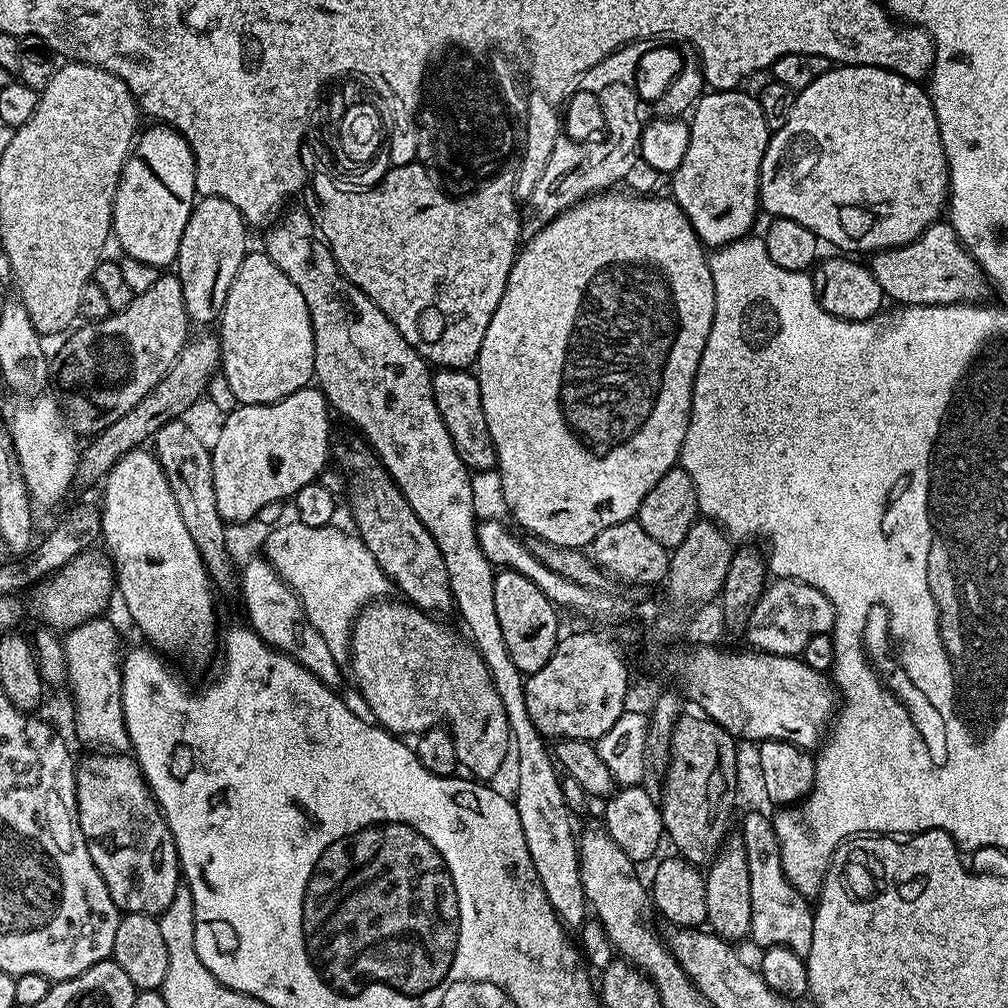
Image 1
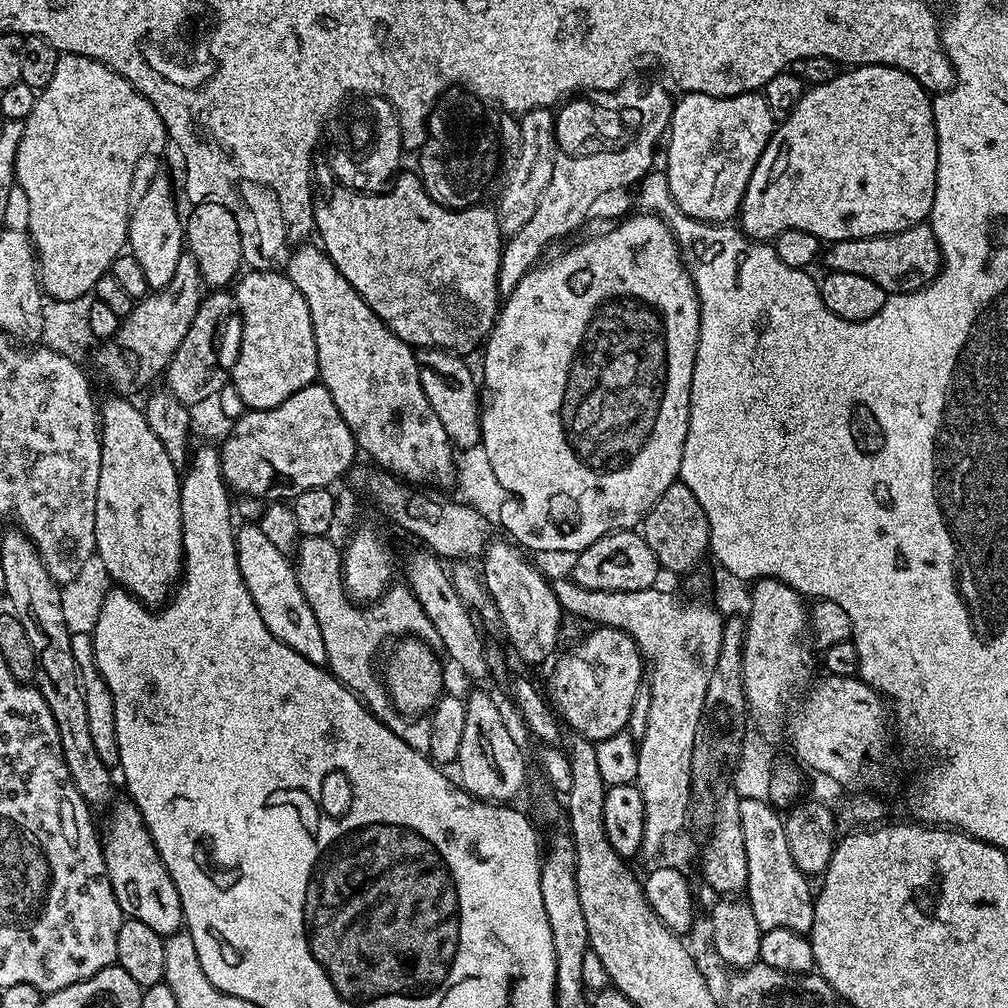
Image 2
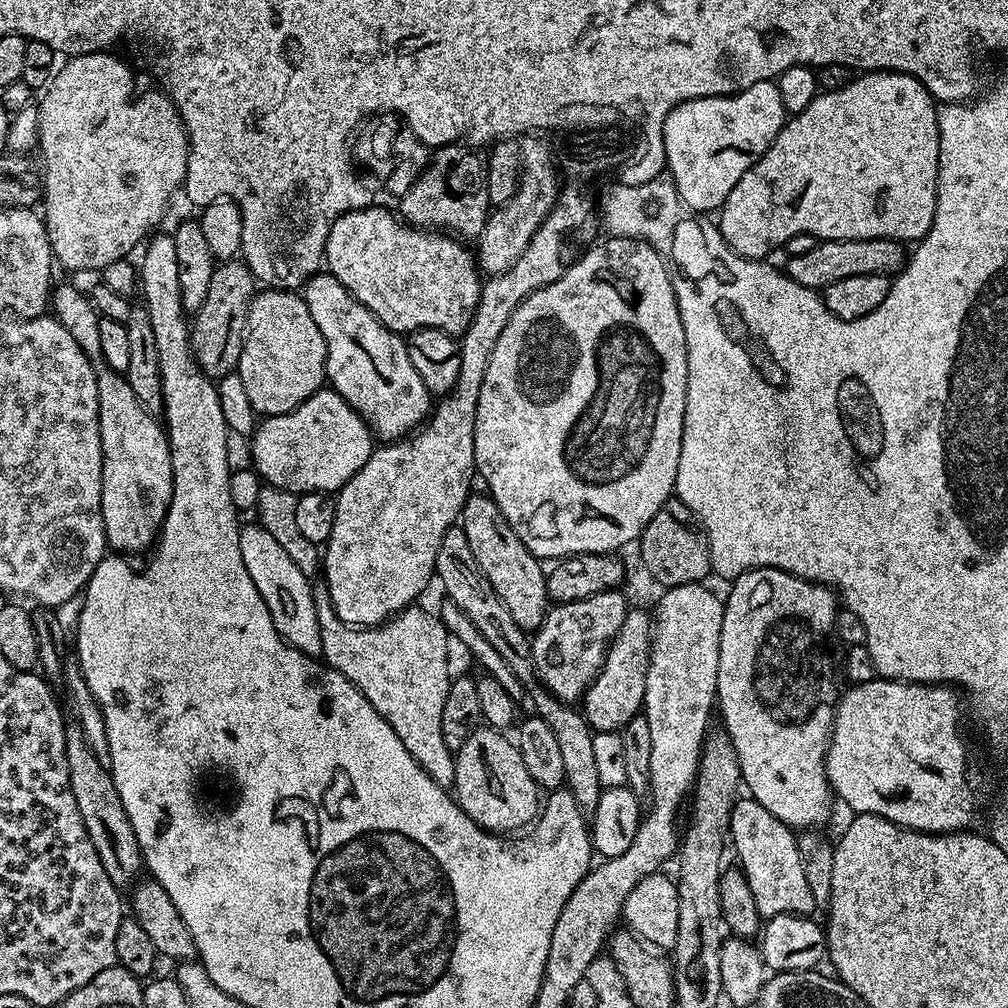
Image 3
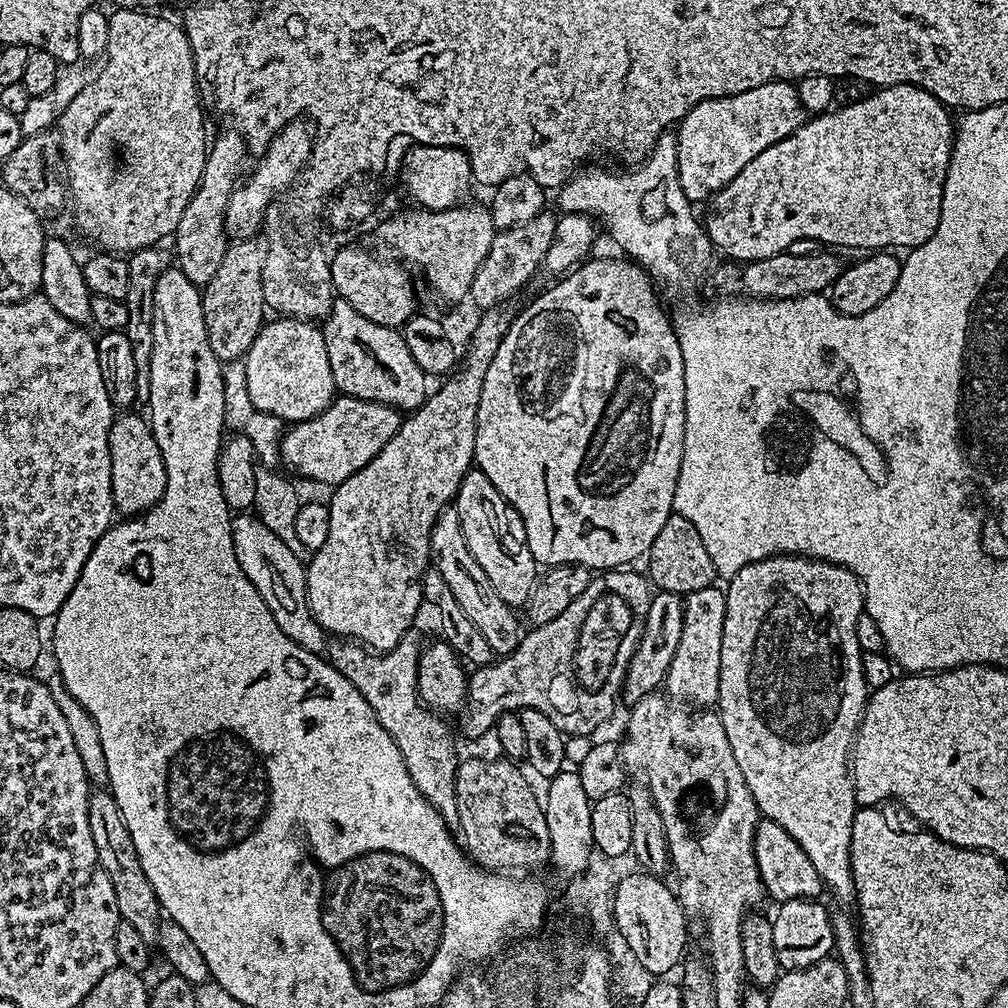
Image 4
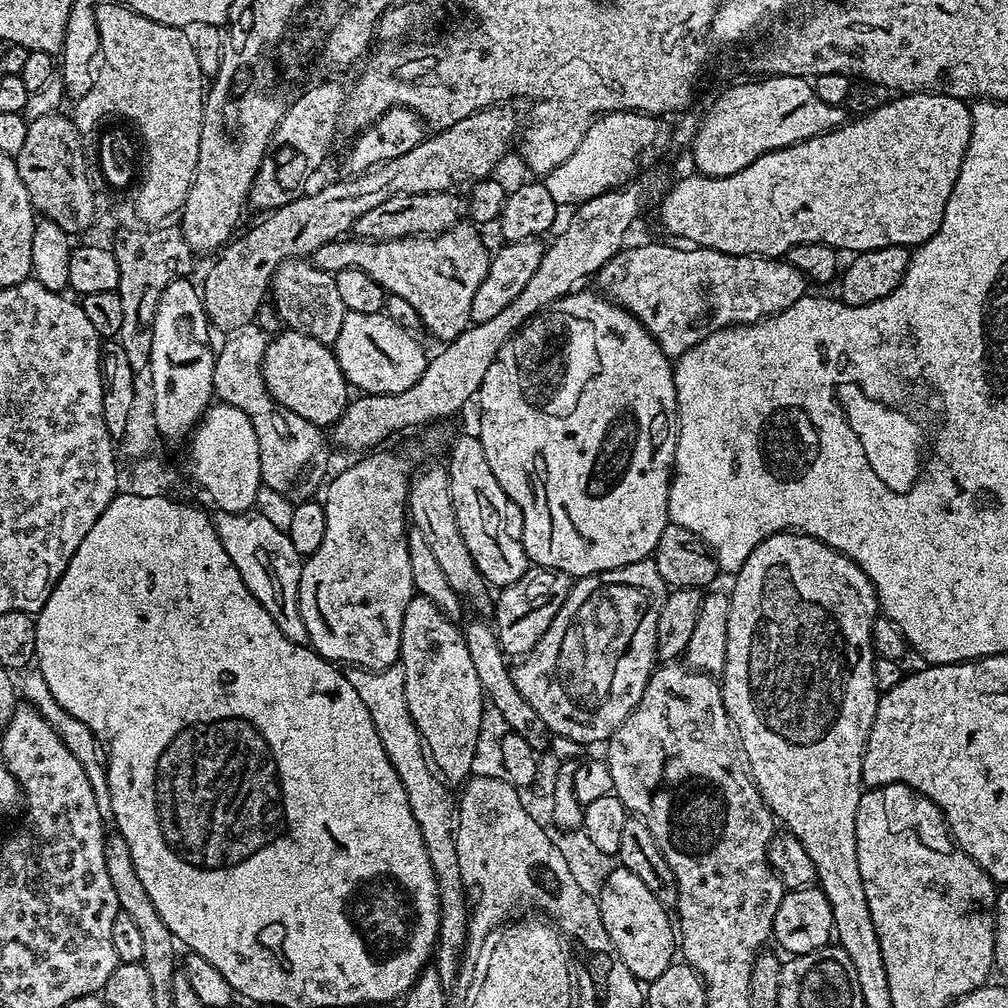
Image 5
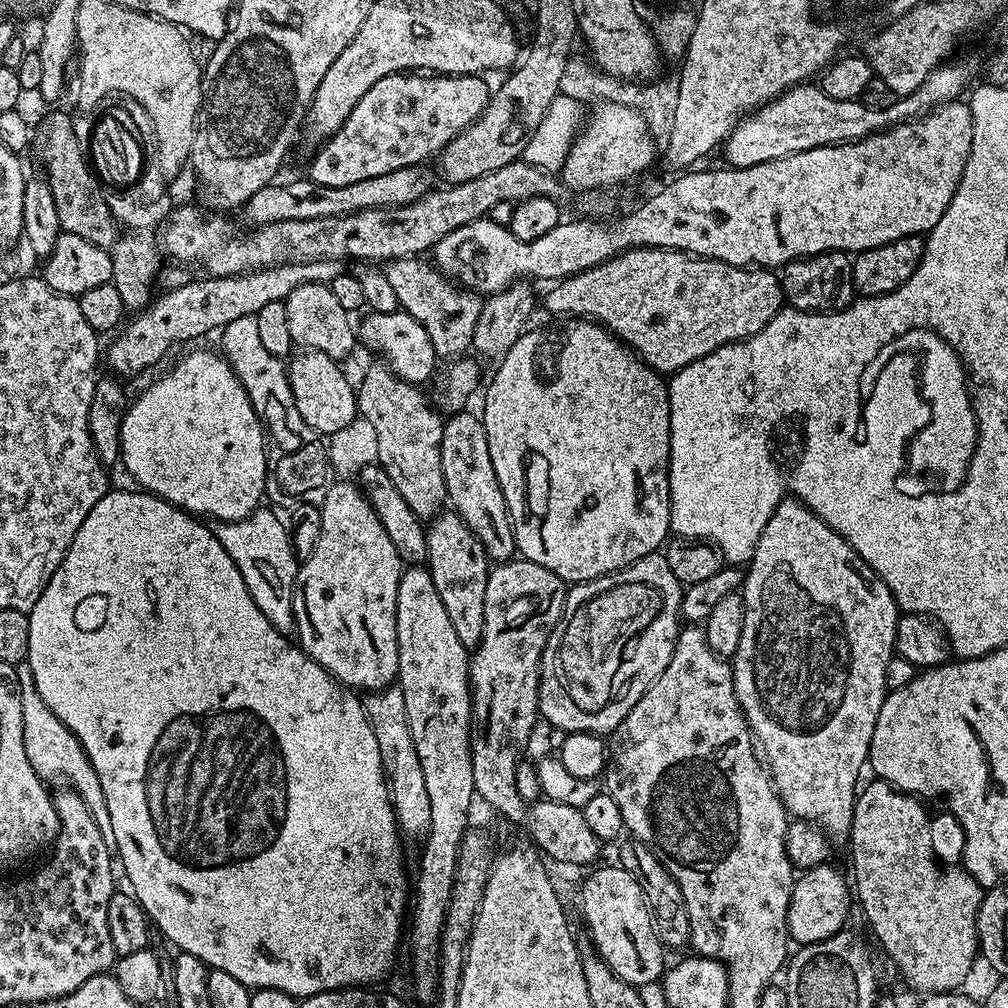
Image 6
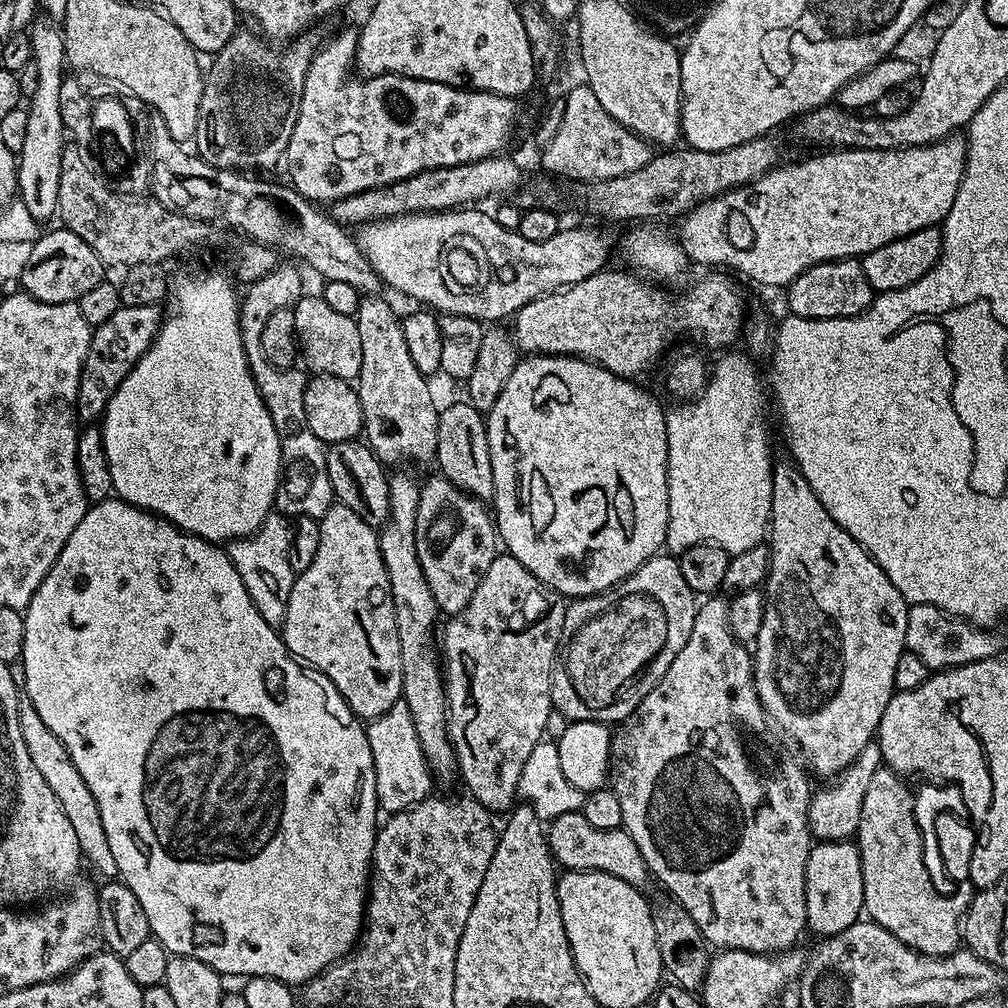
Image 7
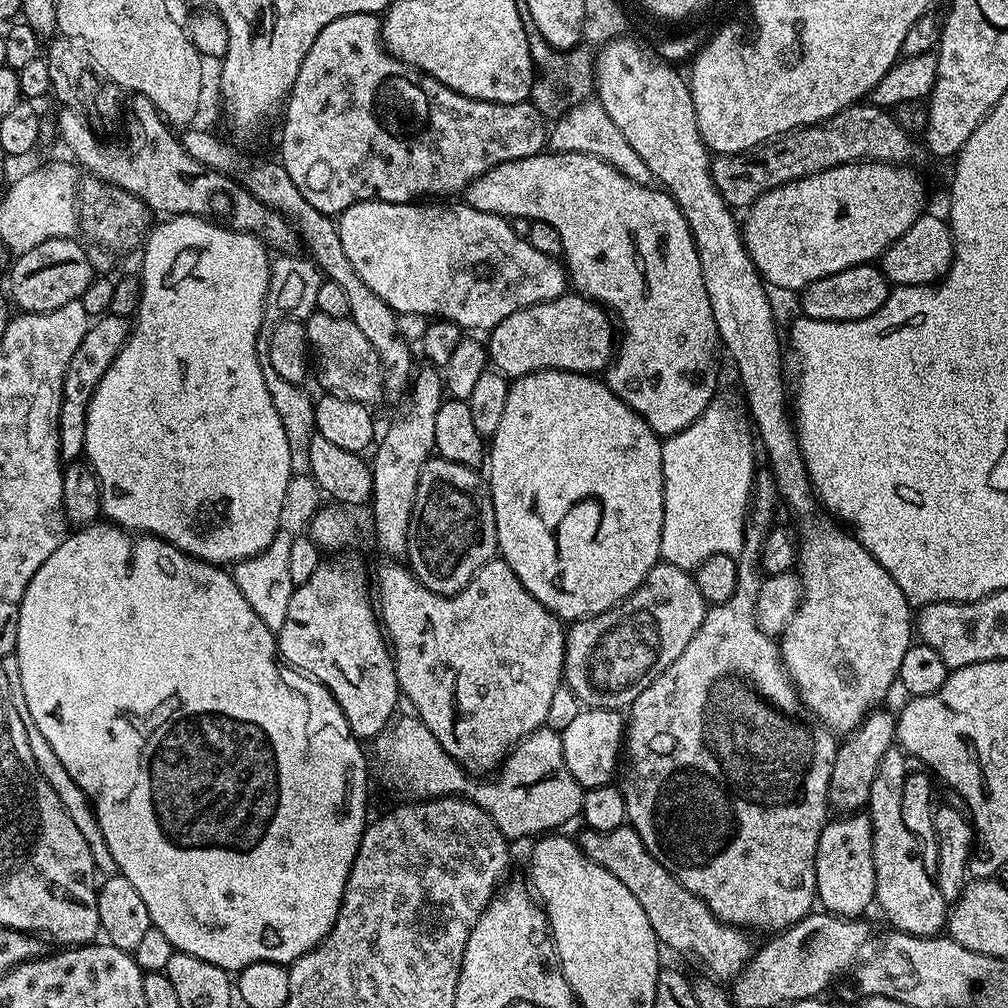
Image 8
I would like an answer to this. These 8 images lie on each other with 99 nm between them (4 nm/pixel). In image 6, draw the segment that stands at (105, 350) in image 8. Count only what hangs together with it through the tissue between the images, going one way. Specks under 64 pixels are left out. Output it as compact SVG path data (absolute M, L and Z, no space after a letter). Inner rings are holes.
M315 260L314 262L294 262L293 264L277 264L274 268L264 268L243 276L217 276L215 278L195 278L189 285L181 286L177 289L161 291L152 300L147 308L137 311L132 321L129 319L115 333L116 341L106 348L106 364L108 364L117 377L125 378L131 372L144 372L151 364L156 364L179 340L196 340L199 336L204 336L207 332L215 333L224 329L227 324L234 322L234 318L246 318L255 316L262 306L267 306L270 302L287 300L292 290L299 284L327 284L331 285L334 278L345 275L345 265L339 260Z

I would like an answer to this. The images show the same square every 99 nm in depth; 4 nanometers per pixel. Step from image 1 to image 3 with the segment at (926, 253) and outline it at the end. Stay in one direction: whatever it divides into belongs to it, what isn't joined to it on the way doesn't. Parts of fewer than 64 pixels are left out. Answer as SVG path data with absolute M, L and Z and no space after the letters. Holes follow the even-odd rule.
M822 240L806 254L788 256L788 277L807 288L823 290L842 278L854 278L858 274L878 274L891 277L906 263L906 248L899 240Z

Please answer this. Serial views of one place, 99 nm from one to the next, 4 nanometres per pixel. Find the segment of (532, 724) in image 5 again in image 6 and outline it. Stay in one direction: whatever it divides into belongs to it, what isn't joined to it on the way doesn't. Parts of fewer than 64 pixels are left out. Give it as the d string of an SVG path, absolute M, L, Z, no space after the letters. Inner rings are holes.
M455 514L446 516L443 517L445 525L436 522L427 529L426 564L459 641L464 648L474 650L480 644L482 626L485 625L486 582L490 571L490 561L485 554L482 542L467 528L463 520Z

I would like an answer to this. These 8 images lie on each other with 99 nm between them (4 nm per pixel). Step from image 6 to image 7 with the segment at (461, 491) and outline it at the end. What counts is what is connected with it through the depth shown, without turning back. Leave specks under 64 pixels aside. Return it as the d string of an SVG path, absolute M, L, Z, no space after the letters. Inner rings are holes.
M448 404L439 409L438 446L436 447L435 467L439 475L446 477L454 486L488 502L493 499L494 470L490 466L490 446L488 445L488 425L485 417L473 404Z

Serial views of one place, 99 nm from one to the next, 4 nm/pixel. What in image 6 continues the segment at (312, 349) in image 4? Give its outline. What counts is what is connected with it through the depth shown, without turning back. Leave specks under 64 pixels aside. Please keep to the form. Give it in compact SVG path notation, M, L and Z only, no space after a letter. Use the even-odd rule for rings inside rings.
M307 350L293 355L287 365L290 378L290 390L294 390L294 406L298 406L298 414L306 422L308 428L321 434L331 434L342 430L344 426L358 416L356 403L357 389L344 377L341 365L321 352L309 352Z

